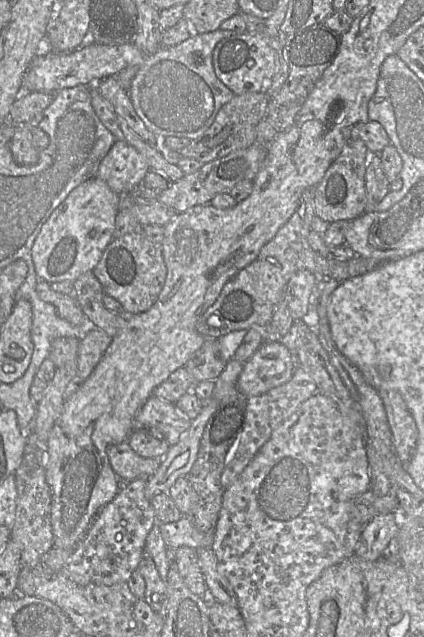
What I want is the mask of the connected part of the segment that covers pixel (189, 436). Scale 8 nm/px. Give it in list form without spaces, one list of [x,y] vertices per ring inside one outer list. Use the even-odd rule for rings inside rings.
[[[213,398],[204,401],[198,416],[191,420],[189,428],[181,434],[179,441],[169,448],[156,472],[146,478],[144,494],[148,500],[158,493],[168,493],[178,478],[187,476],[197,458],[204,428],[220,405]]]

